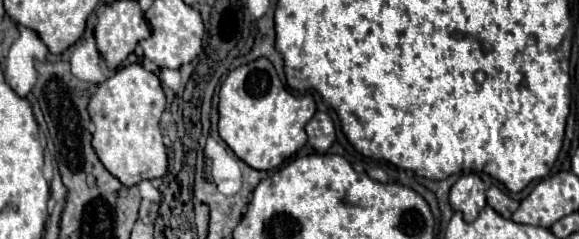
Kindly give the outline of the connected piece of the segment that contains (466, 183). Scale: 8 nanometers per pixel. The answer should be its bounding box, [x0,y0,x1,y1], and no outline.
[450,173,486,223]

